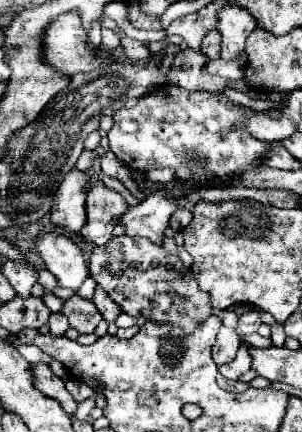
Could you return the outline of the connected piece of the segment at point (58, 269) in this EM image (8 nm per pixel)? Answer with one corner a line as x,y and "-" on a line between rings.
52,230
40,232
36,238
36,250
46,268
56,276
58,286
78,290
88,276
88,262
82,248
68,236

